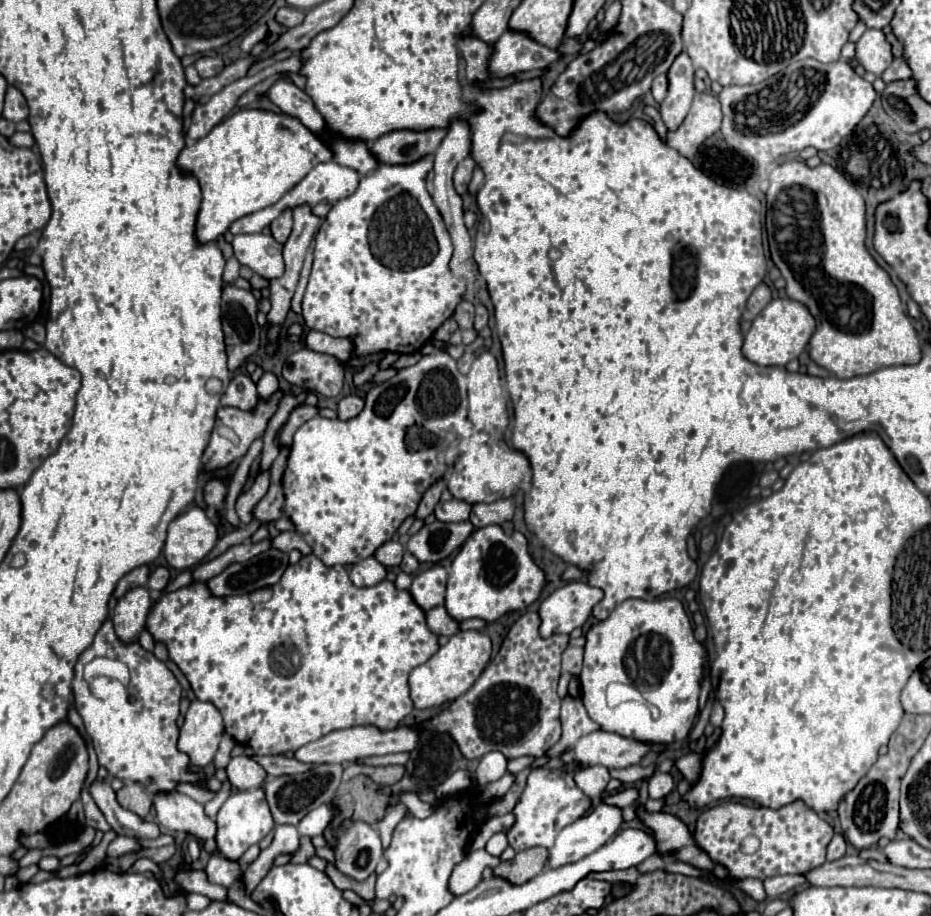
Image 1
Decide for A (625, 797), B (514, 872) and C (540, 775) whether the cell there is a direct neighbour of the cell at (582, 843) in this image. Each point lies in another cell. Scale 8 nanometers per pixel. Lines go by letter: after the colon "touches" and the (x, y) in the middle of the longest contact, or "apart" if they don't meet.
A: touches (617, 808)
B: touches (545, 859)
C: touches (566, 826)

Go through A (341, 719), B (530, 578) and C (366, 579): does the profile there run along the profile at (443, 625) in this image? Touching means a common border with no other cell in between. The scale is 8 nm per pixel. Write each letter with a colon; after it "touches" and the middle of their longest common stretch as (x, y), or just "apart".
A: touches (427, 626)
B: touches (451, 616)
C: apart

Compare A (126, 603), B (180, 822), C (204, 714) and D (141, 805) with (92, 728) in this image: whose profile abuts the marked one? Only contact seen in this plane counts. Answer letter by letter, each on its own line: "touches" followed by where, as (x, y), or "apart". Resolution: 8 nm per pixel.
A: touches (117, 634)
B: touches (164, 792)
C: touches (182, 750)
D: touches (140, 787)

